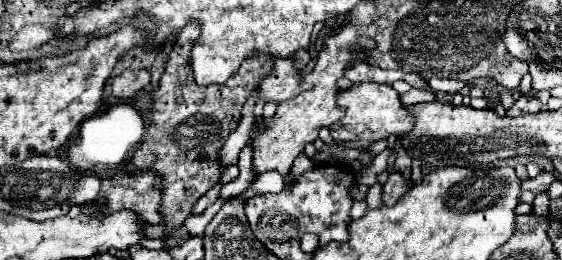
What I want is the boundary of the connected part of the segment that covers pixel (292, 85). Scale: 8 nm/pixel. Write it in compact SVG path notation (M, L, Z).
M275 60L273 62L273 72L265 76L257 88L255 96L263 102L287 102L301 92L301 78L297 76L299 68L295 60Z

